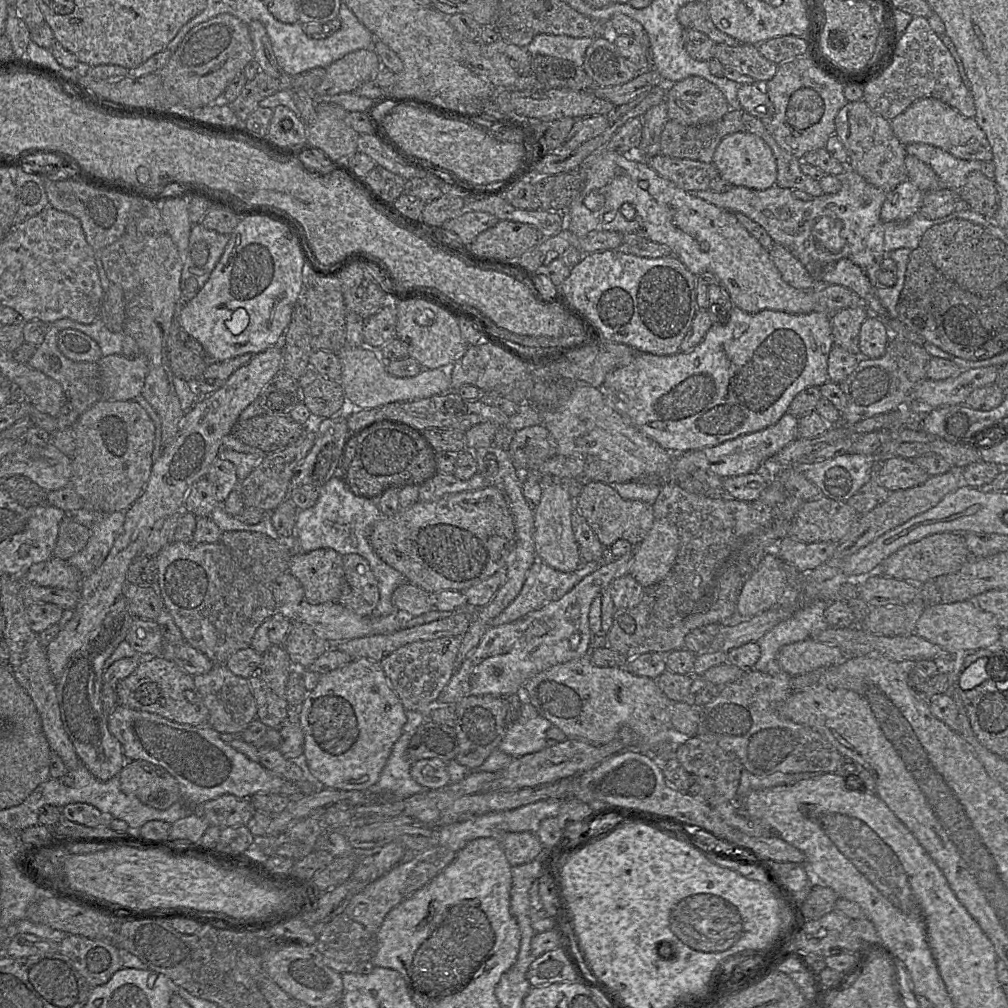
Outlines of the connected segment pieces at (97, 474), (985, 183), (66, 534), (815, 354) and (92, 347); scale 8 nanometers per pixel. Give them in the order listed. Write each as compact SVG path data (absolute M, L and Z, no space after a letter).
M100 400L71 427L75 440L70 486L98 514L127 510L144 492L152 470L155 426L134 400Z
M980 170L972 171L966 178L966 183L960 190L955 190L967 206L987 218L992 218L999 208L999 194L994 180L987 178Z
M66 515L59 524L52 557L68 561L85 548L90 535L88 527L78 523L72 515Z
M733 306L727 322L724 324L713 324L702 341L689 352L679 351L667 356L636 353L628 365L618 367L606 375L601 390L609 405L617 413L671 453L684 453L690 450L717 446L741 435L757 432L774 425L785 413L788 413L791 402L801 391L808 387L821 387L829 381L827 371L828 357L834 345L830 317L831 314L825 312L789 314L772 310L763 310L749 314Z
M61 329L57 345L62 354L73 361L97 363L103 357L97 342L79 330Z

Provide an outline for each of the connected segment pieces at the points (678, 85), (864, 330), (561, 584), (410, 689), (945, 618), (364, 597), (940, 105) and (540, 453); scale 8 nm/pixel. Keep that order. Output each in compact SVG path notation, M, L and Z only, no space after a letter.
M690 76L666 86L668 118L680 124L710 124L730 111L720 89L702 77Z
M869 316L861 325L859 355L865 359L879 359L886 353L892 335L883 319Z
M537 561L530 567L524 584L515 599L489 623L488 627L495 627L502 624L513 622L525 615L538 610L550 602L559 600L577 585L585 576L593 573L600 567L597 562L583 563L578 569L572 572L560 572L552 567Z
M442 637L406 644L380 661L391 687L406 710L425 710L437 705L438 698L455 672L461 637Z
M968 600L928 606L920 616L914 634L950 653L959 653L997 647L1000 629L993 614L979 609L973 600Z
M356 553L342 556L345 584L338 603L359 616L372 616L379 602L380 591L370 564Z
M933 97L914 101L907 109L890 120L892 130L903 145L925 143L941 148L964 160L991 161L992 149L987 136L975 118L965 117L946 103Z
M539 424L515 431L508 453L519 472L536 472L544 461L557 454L557 446L547 428Z

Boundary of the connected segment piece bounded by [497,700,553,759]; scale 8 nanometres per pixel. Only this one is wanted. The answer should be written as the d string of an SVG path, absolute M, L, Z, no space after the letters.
M524 700L518 720L507 727L497 749L513 759L539 752L547 747L545 735L552 726L533 705Z

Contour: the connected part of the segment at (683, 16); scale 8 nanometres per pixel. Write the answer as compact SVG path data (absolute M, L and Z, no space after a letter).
M690 2L681 7L677 13L678 21L685 29L695 29L707 35L716 44L736 46L736 39L720 31L712 22L708 7L703 2Z

